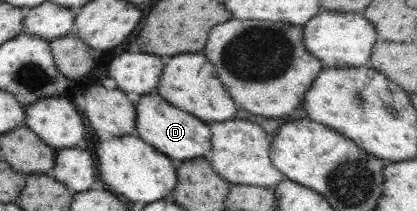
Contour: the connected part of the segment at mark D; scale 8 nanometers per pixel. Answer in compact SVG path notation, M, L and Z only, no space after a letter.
M141 96L135 104L135 130L137 136L153 146L157 152L165 154L173 160L187 160L201 156L205 150L209 150L209 130L203 121L189 116L182 110L169 106L163 98L155 96Z

